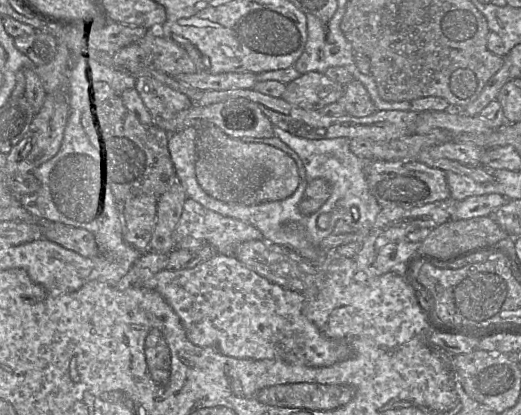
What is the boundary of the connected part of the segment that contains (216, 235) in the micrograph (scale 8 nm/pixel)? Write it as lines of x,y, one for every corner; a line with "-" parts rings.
190,198
185,201
181,218
174,232
174,240
177,244
186,237
203,239
216,249
217,254
224,255
234,255
235,246
243,242
264,240
262,233
256,227
239,219
220,215

